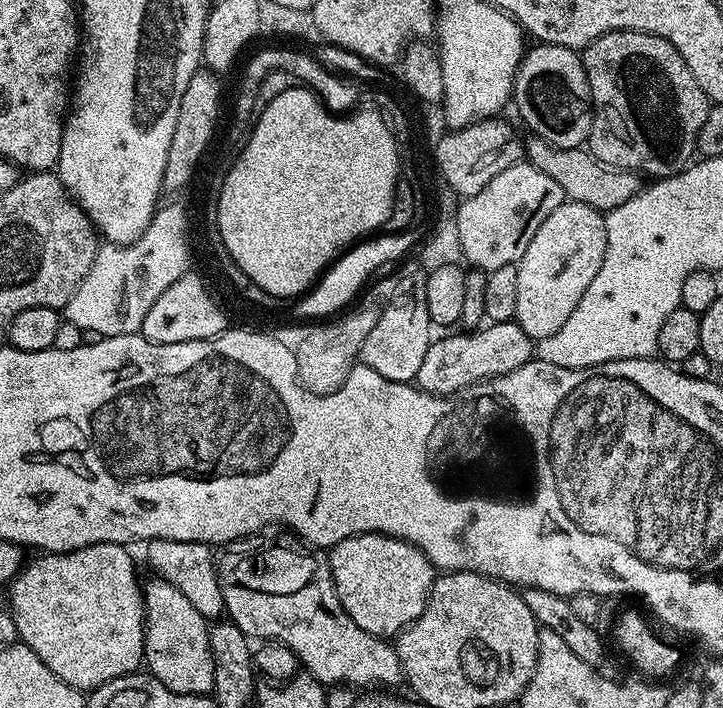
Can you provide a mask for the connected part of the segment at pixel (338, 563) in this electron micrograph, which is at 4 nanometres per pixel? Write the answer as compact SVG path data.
M367 532L338 542L326 556L342 610L366 634L395 638L422 614L438 572L426 554L408 540Z

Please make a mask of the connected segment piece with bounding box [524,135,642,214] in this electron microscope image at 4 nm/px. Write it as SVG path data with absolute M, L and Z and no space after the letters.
M529 135L524 140L524 154L527 163L533 164L538 170L542 170L542 174L554 178L554 182L562 186L568 200L582 202L586 206L596 208L602 214L622 206L624 202L630 202L630 198L637 196L642 187L641 177L637 173L603 164L584 146L563 148L546 142L540 136Z

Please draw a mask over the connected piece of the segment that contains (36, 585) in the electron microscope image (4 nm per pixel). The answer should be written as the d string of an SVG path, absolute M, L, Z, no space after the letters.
M95 544L73 552L49 552L41 555L41 560L29 559L12 583L7 585L8 608L12 611L12 624L20 635L17 636L19 643L34 650L34 654L38 654L38 658L42 658L42 662L46 662L46 666L50 666L50 670L54 670L54 674L58 674L58 678L70 686L91 690L119 676L129 676L144 664L144 590L142 580L136 577L136 564L128 552L131 551L123 544Z

